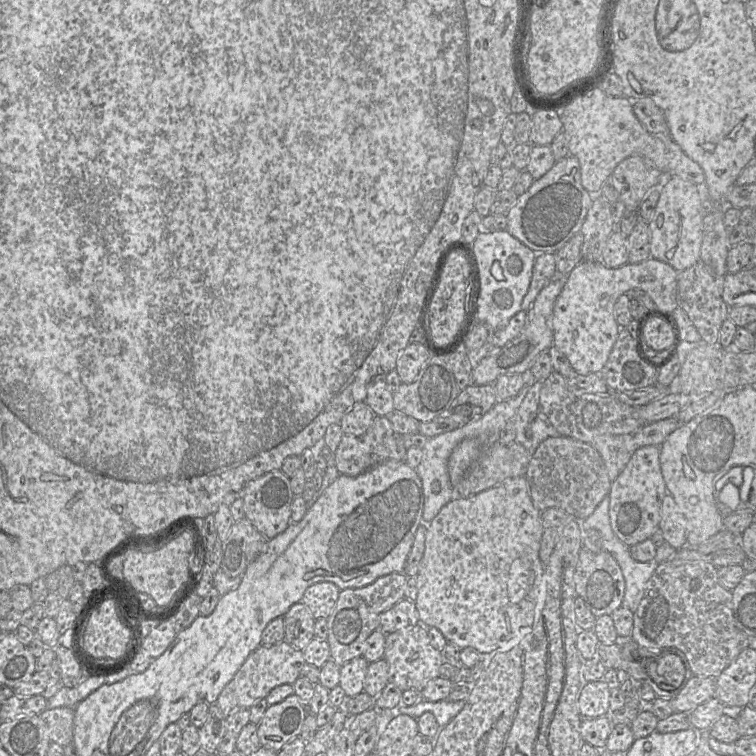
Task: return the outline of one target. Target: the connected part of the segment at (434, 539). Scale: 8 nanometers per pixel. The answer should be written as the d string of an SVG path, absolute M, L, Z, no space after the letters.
M524 476L508 479L473 496L454 497L450 500L427 524L424 555L419 571L416 577L412 579L417 588L417 597L414 603L419 614L419 624L427 628L437 628L447 639L447 643L453 643L462 649L471 648L478 654L503 651L503 646L511 639L517 637L521 631L528 631L533 624L534 626L542 626L547 590L546 570L540 559L539 551L544 529L540 510L532 502L529 485Z

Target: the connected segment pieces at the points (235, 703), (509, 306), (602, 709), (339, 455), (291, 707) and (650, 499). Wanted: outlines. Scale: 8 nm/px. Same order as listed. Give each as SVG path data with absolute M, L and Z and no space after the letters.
M286 641L271 646L260 645L249 655L214 704L225 718L236 708L249 709L257 701L265 699L274 688L284 684L293 684L301 677L301 670L305 664L302 650L293 647Z
M507 230L481 232L469 248L474 255L475 273L480 282L477 322L483 323L492 331L500 330L522 310L523 298L531 283L537 253Z
M603 681L588 682L580 692L579 711L584 718L608 717L610 708L610 686Z
M387 417L374 418L368 431L362 436L344 434L334 453L335 463L342 475L358 476L386 461L405 462L407 448L403 444L401 434L394 430Z
M294 694L270 705L257 724L260 745L278 752L299 738L308 714L307 705Z
M659 446L639 448L625 468L612 482L609 498L609 517L615 535L627 546L643 542L659 532L662 500L668 493L660 466Z

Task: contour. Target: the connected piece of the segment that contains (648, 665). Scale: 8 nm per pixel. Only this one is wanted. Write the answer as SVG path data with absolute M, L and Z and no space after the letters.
M671 647L666 652L656 655L650 653L644 660L645 672L658 684L666 684L674 687L682 685L686 677L686 666L683 657L675 654Z

